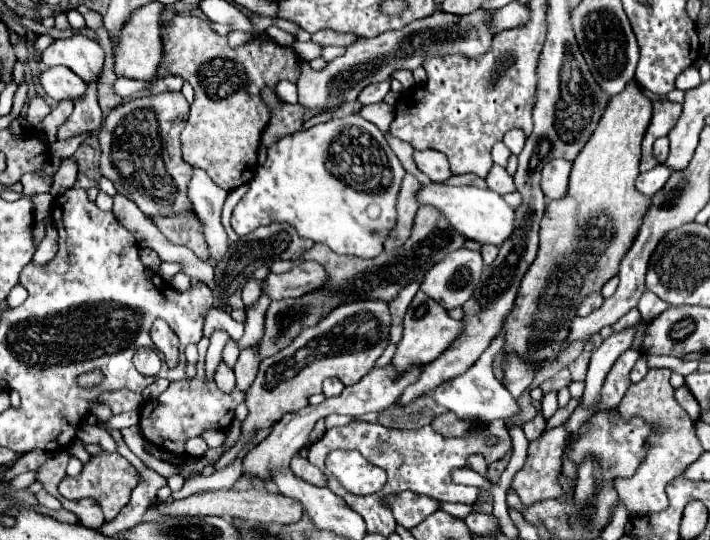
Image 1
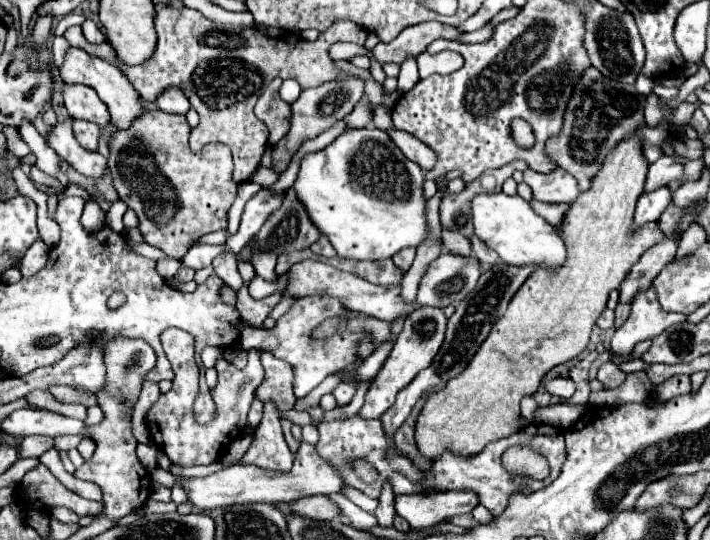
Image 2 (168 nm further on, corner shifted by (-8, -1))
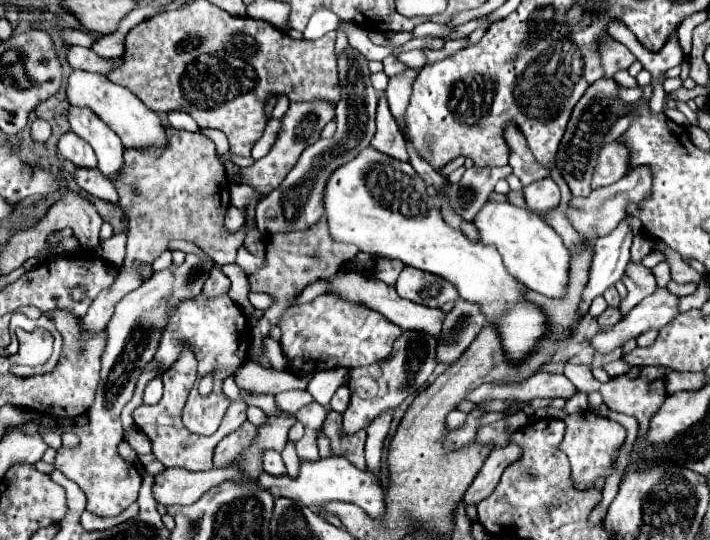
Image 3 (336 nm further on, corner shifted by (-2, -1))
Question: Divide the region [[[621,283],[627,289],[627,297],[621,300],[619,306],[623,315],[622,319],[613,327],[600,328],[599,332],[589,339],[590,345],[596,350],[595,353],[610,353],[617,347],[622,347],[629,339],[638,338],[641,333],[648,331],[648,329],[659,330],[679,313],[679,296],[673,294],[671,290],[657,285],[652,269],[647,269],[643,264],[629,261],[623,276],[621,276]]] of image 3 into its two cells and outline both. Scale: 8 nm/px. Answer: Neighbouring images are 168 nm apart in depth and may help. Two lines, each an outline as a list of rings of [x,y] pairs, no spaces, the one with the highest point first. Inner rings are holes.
[[[632,261],[628,262],[623,276],[621,276],[621,283],[627,289],[627,297],[621,300],[619,306],[622,315],[626,315],[632,307],[653,295],[659,288],[652,269],[647,269],[643,264],[635,264]]]
[[[659,286],[653,295],[646,297],[623,315],[616,325],[600,328],[599,332],[589,339],[589,343],[596,350],[595,353],[607,354],[617,347],[622,347],[629,339],[638,338],[648,329],[659,330],[679,313],[678,301],[679,296]]]

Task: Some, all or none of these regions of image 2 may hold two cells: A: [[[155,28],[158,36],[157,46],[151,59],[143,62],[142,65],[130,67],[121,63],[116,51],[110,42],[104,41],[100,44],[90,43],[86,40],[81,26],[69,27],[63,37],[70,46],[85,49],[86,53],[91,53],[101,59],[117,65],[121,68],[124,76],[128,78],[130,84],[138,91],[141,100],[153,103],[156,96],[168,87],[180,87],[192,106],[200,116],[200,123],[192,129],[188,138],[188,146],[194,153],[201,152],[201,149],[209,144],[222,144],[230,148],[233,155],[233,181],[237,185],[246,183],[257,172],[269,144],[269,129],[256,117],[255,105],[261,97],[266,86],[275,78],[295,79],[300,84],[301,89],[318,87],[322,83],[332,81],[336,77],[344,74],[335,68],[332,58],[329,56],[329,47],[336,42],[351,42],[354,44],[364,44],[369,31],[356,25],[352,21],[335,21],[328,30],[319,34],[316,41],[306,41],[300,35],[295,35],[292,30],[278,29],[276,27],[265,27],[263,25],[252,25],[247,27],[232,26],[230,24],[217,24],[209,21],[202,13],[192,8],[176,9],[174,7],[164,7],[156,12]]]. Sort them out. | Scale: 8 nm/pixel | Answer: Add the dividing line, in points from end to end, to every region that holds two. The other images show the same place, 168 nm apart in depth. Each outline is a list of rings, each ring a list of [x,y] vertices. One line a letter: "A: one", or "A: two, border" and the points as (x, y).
A: one

